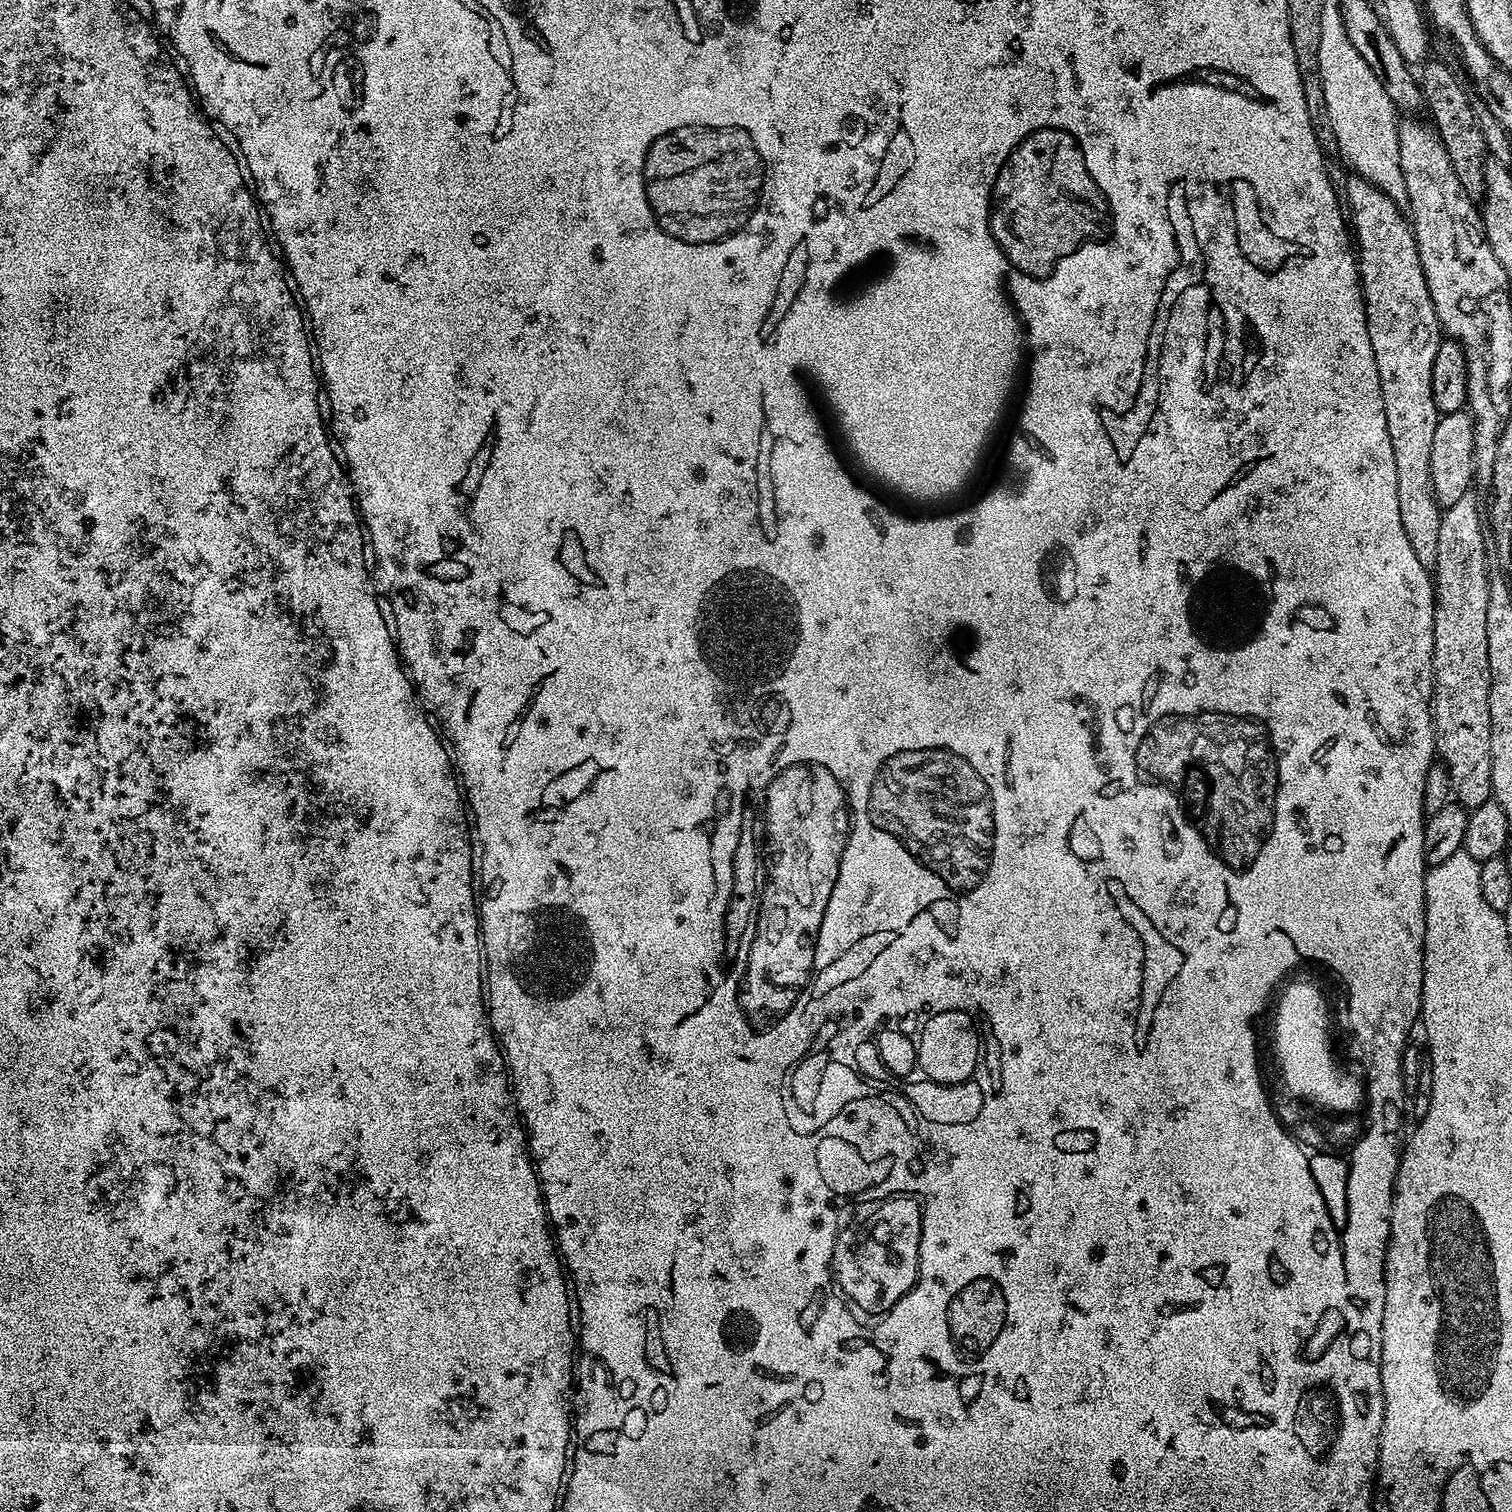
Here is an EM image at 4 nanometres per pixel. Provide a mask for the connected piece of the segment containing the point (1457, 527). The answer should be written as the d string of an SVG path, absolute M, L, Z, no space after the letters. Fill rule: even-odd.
M1475 495L1458 498L1454 506L1440 513L1438 528L1438 558L1434 569L1434 654L1432 655L1432 729L1436 739L1436 756L1446 766L1452 783L1452 795L1471 810L1492 799L1490 778L1490 654L1486 654L1486 602L1488 589L1489 541L1486 539L1486 520L1482 508L1476 505Z

